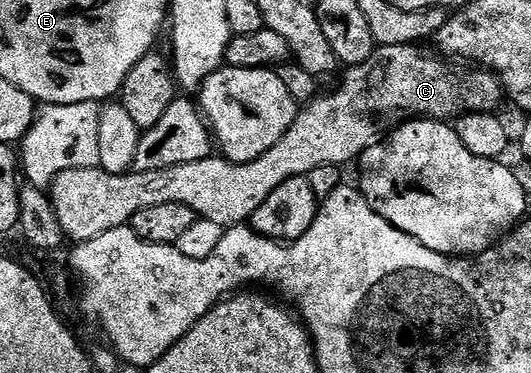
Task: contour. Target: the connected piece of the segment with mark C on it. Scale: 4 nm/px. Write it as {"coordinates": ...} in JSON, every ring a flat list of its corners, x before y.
{"coordinates":[[402,44,401,46,379,46,375,53,360,64,352,64,342,73,343,81,336,92,328,96,316,95,296,115,293,126,261,158,248,164,235,164,223,159,222,155,213,154,201,162,185,162,181,166,158,168,148,172,129,171,118,176,109,174,101,167,78,168,65,170,59,174,49,189,53,206,57,210,57,218,61,222,64,237,71,242,82,242,89,238,98,238,108,230,126,228,131,223,137,210,145,210,149,206,165,206,166,204,184,204,193,210,200,220,217,222,217,226,229,229,236,224,247,224,253,210,281,186,281,182,289,182,289,178,308,176,317,166,347,166,347,163,358,161,366,148,372,148,384,139,392,130,408,120,441,120,454,121,466,112,495,112,498,104,505,100,505,93,498,76,488,72,486,68,468,66,463,62,452,62,434,51,426,52,426,47,419,44]]}

